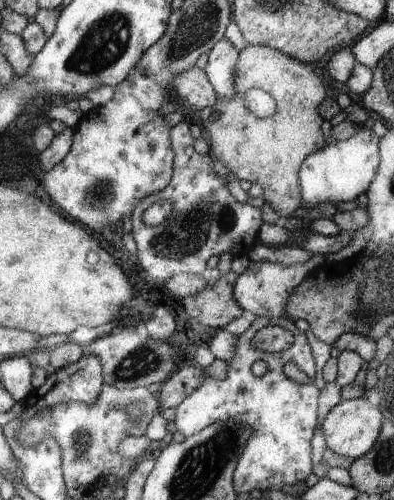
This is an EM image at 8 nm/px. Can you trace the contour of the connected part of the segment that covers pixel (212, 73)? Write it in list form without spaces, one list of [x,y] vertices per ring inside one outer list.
[[[228,39],[218,41],[208,53],[208,63],[204,68],[205,73],[209,77],[214,90],[217,91],[217,99],[232,99],[234,97],[234,77],[236,77],[236,63],[238,62],[239,51]]]

